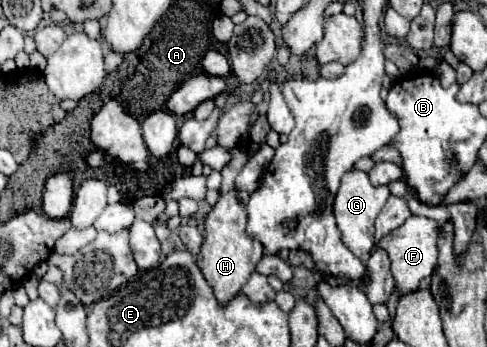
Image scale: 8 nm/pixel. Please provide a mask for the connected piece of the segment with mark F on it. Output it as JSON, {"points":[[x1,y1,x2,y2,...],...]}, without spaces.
{"points":[[410,216,400,228,392,230,392,234,386,234,378,242,378,246,386,250,390,258,390,272,394,276,398,294,408,294,408,292,418,290,420,282,432,274,436,266,436,256,438,256,438,248,436,248,438,230,440,226,434,220,422,218,422,216]]}

